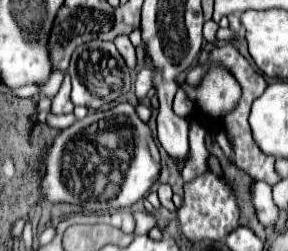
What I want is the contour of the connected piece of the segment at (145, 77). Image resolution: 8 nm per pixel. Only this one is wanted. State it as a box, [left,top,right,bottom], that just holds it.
[135,68,153,100]

